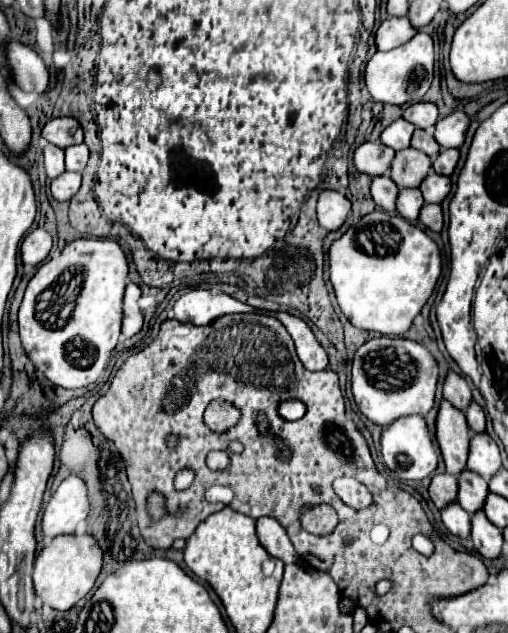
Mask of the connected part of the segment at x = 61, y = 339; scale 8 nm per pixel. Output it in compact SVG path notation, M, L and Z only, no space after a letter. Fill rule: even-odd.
M80 238L70 242L60 256L48 258L34 278L28 282L24 300L18 312L20 340L44 376L62 388L82 388L100 378L108 364L108 356L116 350L122 332L122 300L128 284L128 258L116 240Z

